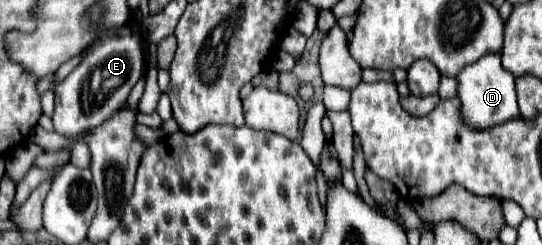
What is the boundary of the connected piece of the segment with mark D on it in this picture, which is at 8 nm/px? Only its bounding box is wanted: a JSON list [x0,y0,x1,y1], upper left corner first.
[457,52,519,130]

